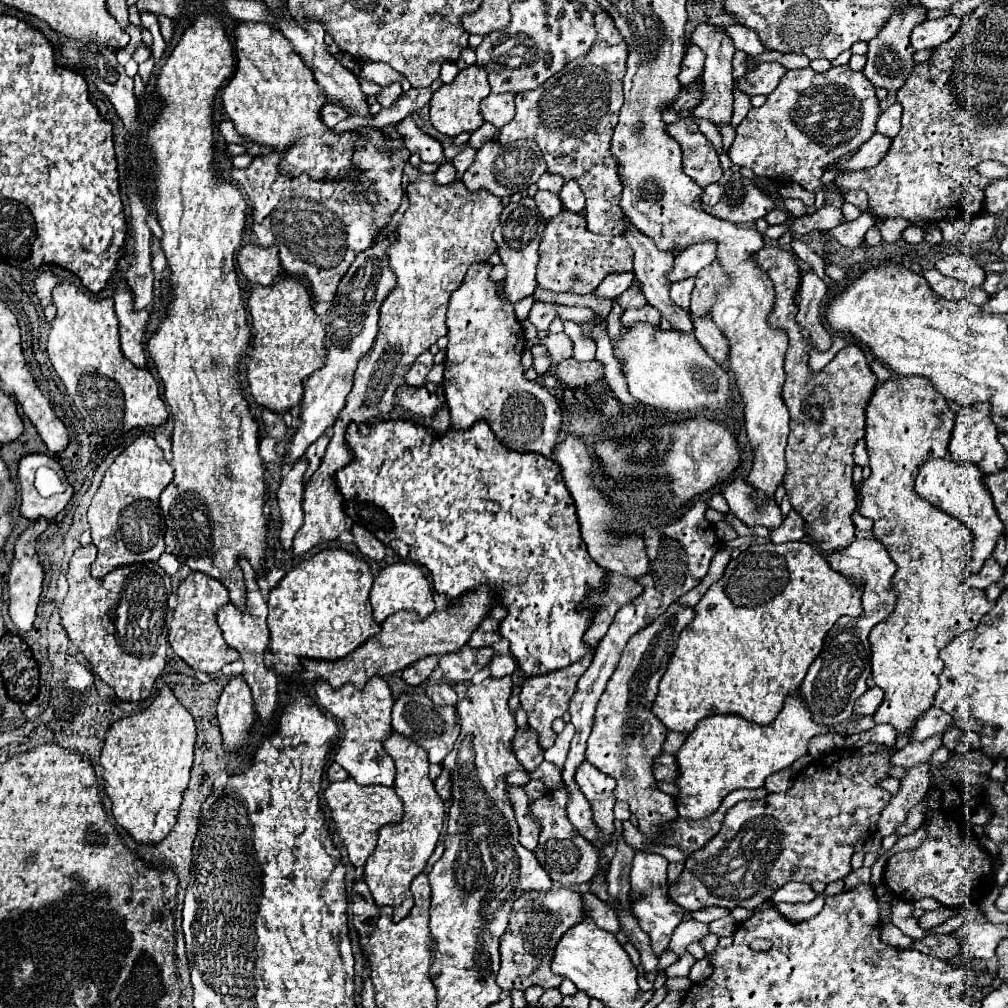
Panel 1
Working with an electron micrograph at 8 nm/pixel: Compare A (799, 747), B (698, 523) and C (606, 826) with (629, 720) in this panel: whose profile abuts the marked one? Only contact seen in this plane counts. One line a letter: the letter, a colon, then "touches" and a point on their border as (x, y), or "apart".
A: touches (675, 807)
B: touches (614, 671)
C: touches (604, 774)

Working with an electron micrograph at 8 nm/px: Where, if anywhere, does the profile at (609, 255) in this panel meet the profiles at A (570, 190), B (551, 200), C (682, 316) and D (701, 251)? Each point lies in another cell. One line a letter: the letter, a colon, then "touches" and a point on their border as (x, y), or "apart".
A: touches (572, 211)
B: touches (556, 216)
C: touches (632, 251)
D: apart

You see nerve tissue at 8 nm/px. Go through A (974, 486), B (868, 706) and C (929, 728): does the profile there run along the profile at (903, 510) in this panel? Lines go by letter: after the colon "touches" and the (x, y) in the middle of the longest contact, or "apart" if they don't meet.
A: touches (943, 510)
B: touches (882, 699)
C: touches (919, 718)

